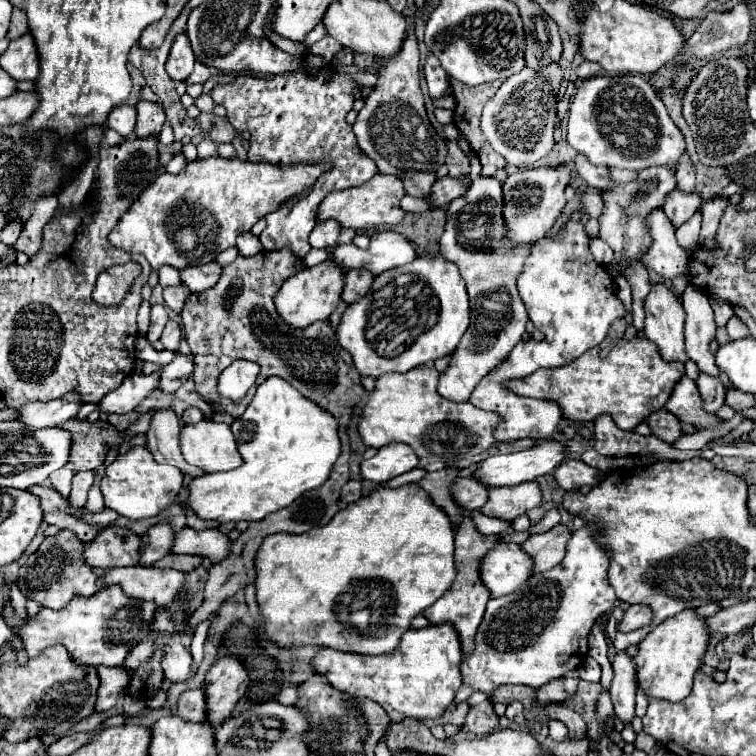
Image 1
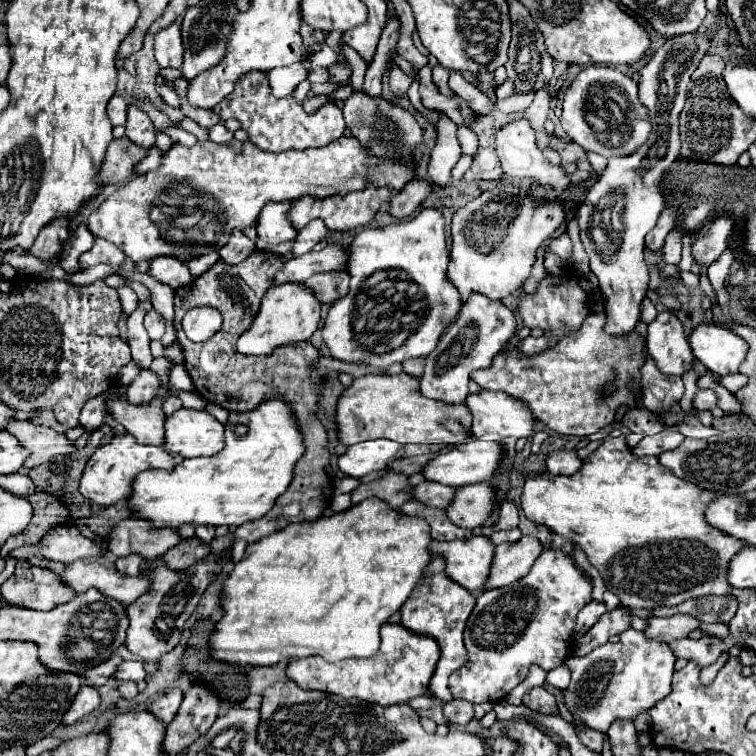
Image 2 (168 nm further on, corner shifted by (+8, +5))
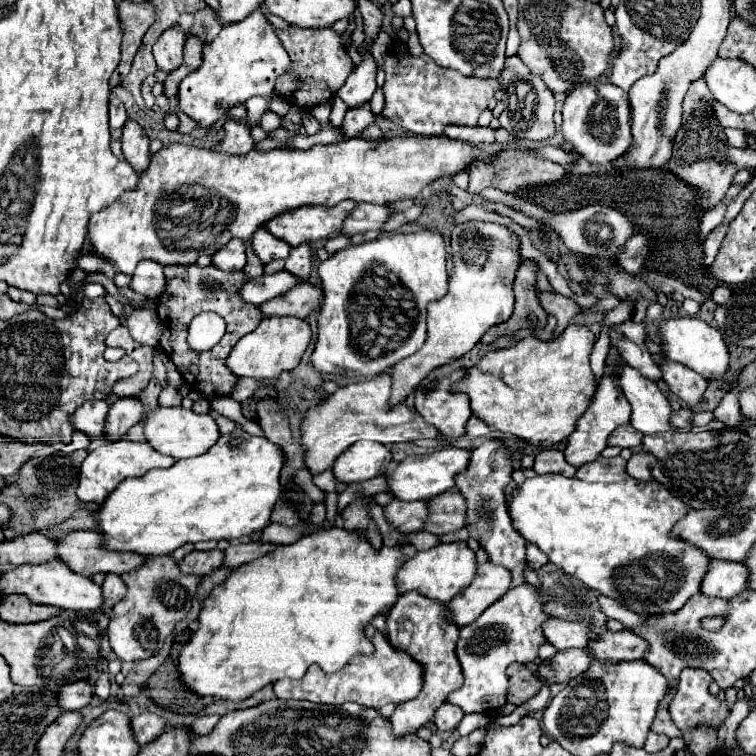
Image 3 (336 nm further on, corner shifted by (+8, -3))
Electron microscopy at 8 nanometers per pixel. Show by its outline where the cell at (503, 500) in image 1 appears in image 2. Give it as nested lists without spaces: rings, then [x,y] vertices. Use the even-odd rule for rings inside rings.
[[[475,483],[457,489],[453,503],[447,507],[449,519],[459,527],[481,527],[491,511],[499,507],[491,483]]]

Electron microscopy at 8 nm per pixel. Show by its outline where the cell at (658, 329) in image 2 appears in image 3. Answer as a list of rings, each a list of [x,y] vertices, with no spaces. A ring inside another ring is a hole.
[[[661,357],[661,361],[663,361],[663,367],[661,367],[663,379],[667,381],[669,389],[671,389],[681,401],[685,401],[689,409],[691,409],[693,405],[701,403],[701,401],[703,401],[703,393],[705,393],[705,389],[707,389],[709,383],[707,383],[699,373],[687,369],[685,365],[667,361],[665,357]]]

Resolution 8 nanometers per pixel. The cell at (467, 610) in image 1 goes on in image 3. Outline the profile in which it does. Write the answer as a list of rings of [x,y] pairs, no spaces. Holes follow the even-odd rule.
[[[409,591],[401,595],[393,605],[393,609],[389,611],[385,635],[395,649],[411,653],[411,657],[423,667],[421,693],[413,701],[397,705],[393,715],[389,717],[393,735],[403,737],[425,727],[427,721],[433,719],[433,713],[437,711],[437,707],[447,699],[447,695],[463,685],[463,671],[455,657],[455,643],[459,637],[459,629],[447,621],[445,605],[427,599],[417,591]]]

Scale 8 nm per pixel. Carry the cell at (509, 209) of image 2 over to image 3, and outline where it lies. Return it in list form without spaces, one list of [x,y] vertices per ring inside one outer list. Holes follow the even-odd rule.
[[[469,221],[461,223],[451,233],[453,249],[453,275],[449,279],[449,291],[443,299],[427,305],[427,339],[421,351],[401,359],[389,369],[393,379],[393,391],[389,405],[399,405],[413,393],[419,383],[437,367],[447,361],[461,359],[467,355],[481,335],[513,313],[513,281],[519,269],[519,239],[503,225]]]

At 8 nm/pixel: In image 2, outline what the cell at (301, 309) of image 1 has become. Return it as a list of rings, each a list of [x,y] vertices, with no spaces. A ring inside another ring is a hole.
[[[303,283],[273,285],[263,295],[255,323],[239,337],[237,351],[243,355],[269,355],[279,345],[307,341],[319,325],[319,315],[321,303],[317,301],[317,297],[313,297],[313,293],[309,293],[309,289],[305,289]]]

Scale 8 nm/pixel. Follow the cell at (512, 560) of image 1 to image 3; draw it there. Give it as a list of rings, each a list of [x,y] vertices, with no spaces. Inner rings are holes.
[[[439,543],[427,551],[419,551],[415,557],[407,559],[397,571],[397,591],[417,591],[421,595],[429,595],[429,599],[439,603],[449,603],[459,591],[469,587],[475,577],[475,553],[467,547],[467,543]]]

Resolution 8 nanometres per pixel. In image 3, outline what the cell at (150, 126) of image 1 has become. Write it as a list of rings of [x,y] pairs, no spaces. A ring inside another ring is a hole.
[[[127,121],[123,127],[123,137],[121,137],[121,149],[125,161],[135,169],[143,171],[149,167],[149,137],[145,135],[143,127],[137,121]]]

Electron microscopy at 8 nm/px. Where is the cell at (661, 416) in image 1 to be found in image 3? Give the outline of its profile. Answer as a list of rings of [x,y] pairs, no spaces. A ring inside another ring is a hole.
[[[623,425],[623,427],[617,427],[611,435],[609,435],[609,441],[607,441],[607,445],[617,445],[617,447],[621,447],[621,449],[625,449],[625,447],[637,447],[637,445],[641,445],[641,439],[643,439],[643,435],[637,431],[637,429],[633,429],[633,425]]]

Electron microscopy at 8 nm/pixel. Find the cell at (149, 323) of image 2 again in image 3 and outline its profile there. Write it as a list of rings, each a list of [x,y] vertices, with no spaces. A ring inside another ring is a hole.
[[[135,309],[133,313],[127,315],[125,327],[129,329],[131,337],[141,345],[155,347],[159,343],[161,319],[153,309]]]

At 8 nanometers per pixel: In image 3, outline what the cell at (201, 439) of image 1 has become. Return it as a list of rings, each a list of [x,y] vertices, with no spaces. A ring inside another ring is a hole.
[[[157,407],[149,411],[143,421],[143,433],[153,449],[157,449],[163,455],[171,455],[173,459],[203,455],[219,439],[219,429],[211,415],[197,415],[185,407]]]

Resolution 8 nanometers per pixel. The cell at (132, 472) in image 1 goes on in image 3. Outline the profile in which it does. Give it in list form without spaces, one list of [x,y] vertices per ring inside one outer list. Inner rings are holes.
[[[113,441],[113,443],[105,443],[93,451],[89,451],[89,455],[83,459],[81,463],[81,473],[79,473],[79,487],[77,487],[77,497],[85,503],[97,503],[101,505],[105,501],[105,497],[127,477],[141,477],[151,469],[163,469],[163,467],[171,467],[175,463],[173,457],[169,455],[161,455],[159,451],[155,451],[149,443],[135,443],[135,441]]]

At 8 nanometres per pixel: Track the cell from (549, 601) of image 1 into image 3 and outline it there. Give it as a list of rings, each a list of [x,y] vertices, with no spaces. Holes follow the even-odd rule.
[[[523,583],[505,593],[497,603],[489,605],[477,621],[461,627],[455,655],[463,669],[465,683],[461,689],[453,691],[447,701],[461,707],[463,713],[485,713],[503,707],[509,685],[505,669],[511,663],[529,663],[537,659],[537,649],[545,641],[541,631],[545,619],[549,619],[549,615],[543,613],[535,587]]]

